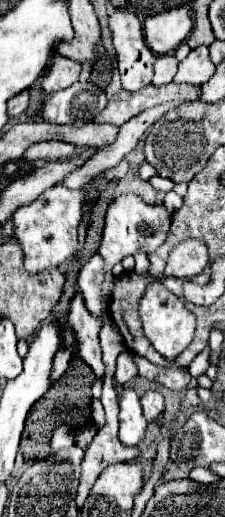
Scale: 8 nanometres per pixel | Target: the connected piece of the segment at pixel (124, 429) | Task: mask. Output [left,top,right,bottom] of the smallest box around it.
[120,387,148,445]

